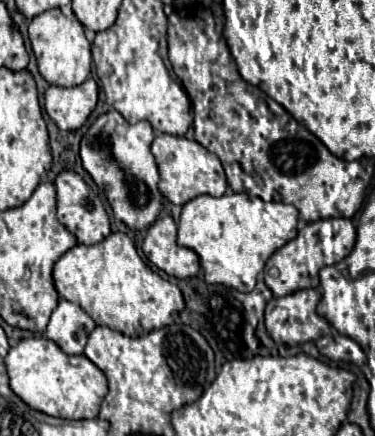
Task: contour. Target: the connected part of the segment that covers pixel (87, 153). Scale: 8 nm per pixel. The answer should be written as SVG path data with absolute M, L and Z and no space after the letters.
M108 110L96 118L80 142L80 158L86 172L106 194L116 220L122 220L134 230L148 228L162 210L162 196L158 192L158 166L154 154L150 152L152 140L154 130L148 120L130 124L116 110Z

